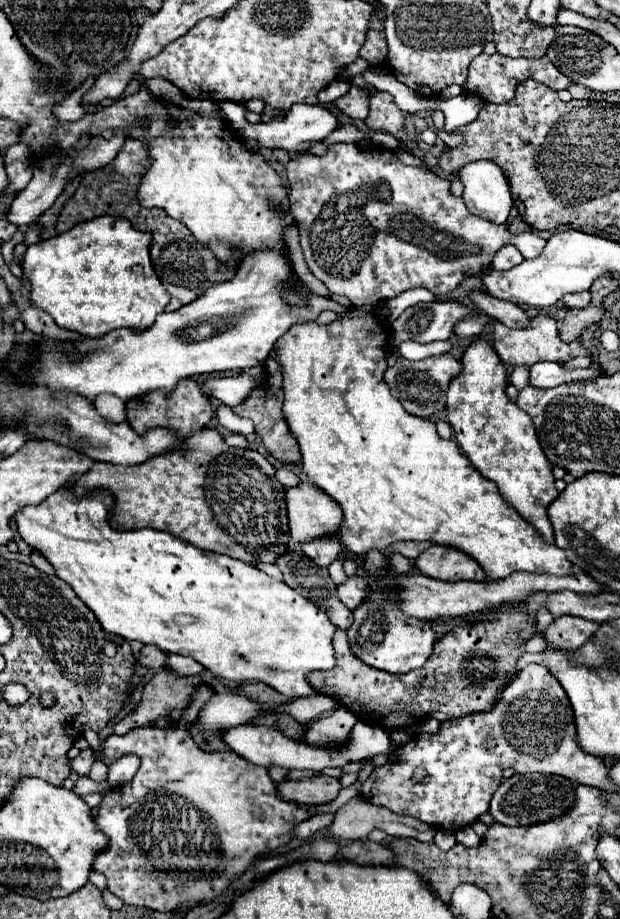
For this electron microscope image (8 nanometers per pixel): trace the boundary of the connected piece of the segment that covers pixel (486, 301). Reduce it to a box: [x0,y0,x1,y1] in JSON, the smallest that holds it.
[470,291,530,329]

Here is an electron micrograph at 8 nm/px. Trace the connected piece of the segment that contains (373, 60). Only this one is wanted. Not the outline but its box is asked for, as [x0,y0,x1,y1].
[360,3,388,67]

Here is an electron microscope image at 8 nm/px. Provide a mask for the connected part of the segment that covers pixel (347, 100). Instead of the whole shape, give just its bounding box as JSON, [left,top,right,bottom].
[334,87,368,119]

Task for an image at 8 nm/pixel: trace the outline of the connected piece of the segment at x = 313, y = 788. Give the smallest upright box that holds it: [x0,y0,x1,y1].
[276,777,340,805]

